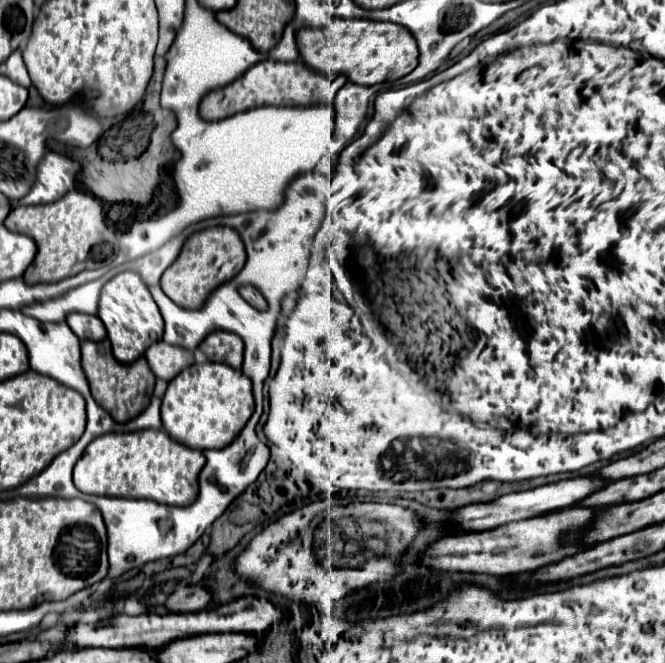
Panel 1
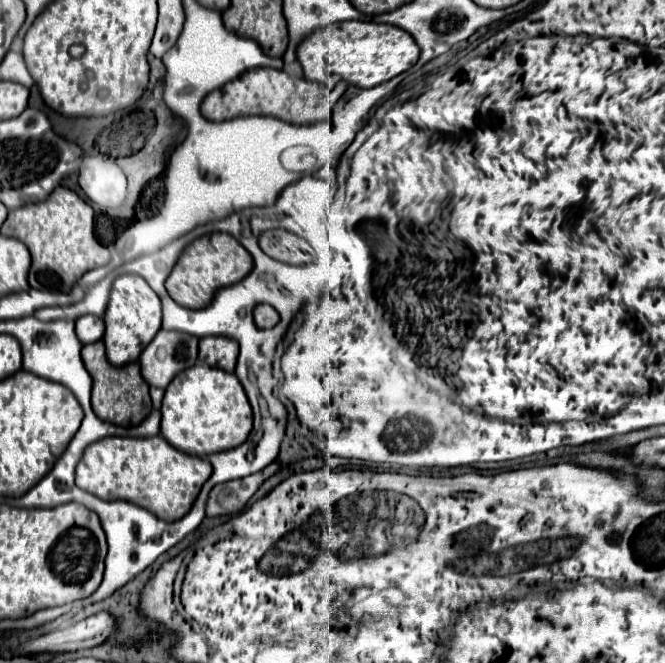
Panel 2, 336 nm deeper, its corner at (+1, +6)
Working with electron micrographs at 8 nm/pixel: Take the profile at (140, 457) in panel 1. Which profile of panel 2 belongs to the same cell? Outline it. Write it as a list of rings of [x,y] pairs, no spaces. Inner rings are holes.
[[[161,435],[145,439],[105,437],[85,449],[77,465],[75,483],[99,499],[125,499],[171,523],[189,513],[209,475],[211,463],[207,459],[175,449]]]

